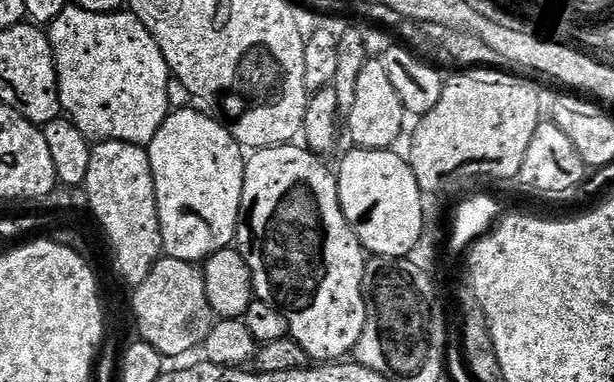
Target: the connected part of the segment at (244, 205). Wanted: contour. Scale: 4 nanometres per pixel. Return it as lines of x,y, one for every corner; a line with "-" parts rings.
296,146
262,147
247,156
234,246
250,265
255,298
274,305
286,317
289,336
302,345
309,360
330,363
351,356
362,329
366,329
366,252
342,213
333,168
328,168
325,160
307,146

